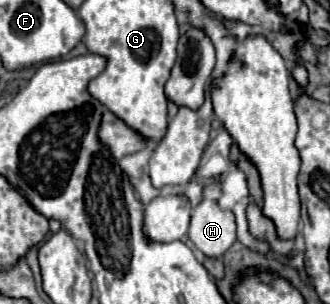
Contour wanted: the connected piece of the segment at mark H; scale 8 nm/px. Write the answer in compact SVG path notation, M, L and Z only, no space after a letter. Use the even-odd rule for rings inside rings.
M217 185L205 187L203 201L193 209L191 227L187 233L197 251L211 259L223 257L223 253L235 243L233 213L219 209L219 197L221 189Z

